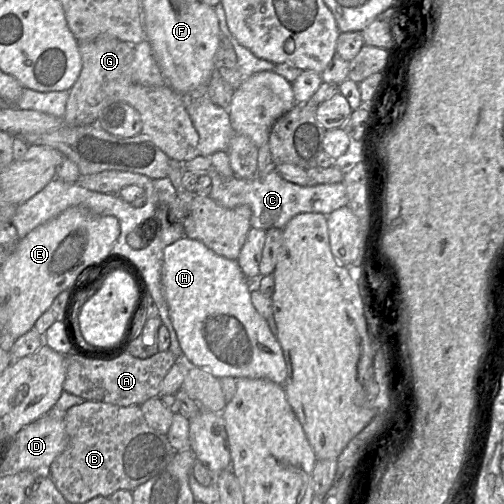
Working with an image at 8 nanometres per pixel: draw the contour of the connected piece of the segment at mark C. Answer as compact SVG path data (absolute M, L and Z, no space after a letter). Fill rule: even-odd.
M272 160L272 169L266 175L243 179L236 175L230 178L222 177L214 168L211 168L212 188L209 197L222 207L232 209L240 205L248 205L252 215L251 227L267 231L270 228L283 229L285 225L300 213L322 213L329 215L331 212L347 206L348 196L343 182L331 184L314 184L300 186L286 181L275 171Z

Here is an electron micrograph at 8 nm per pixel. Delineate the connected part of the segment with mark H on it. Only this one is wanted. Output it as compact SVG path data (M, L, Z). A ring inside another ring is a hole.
M186 236L164 249L161 282L169 316L182 349L184 362L199 367L217 378L264 378L284 385L286 362L280 343L268 322L251 302L252 283L243 274L237 260L222 257L202 242Z

